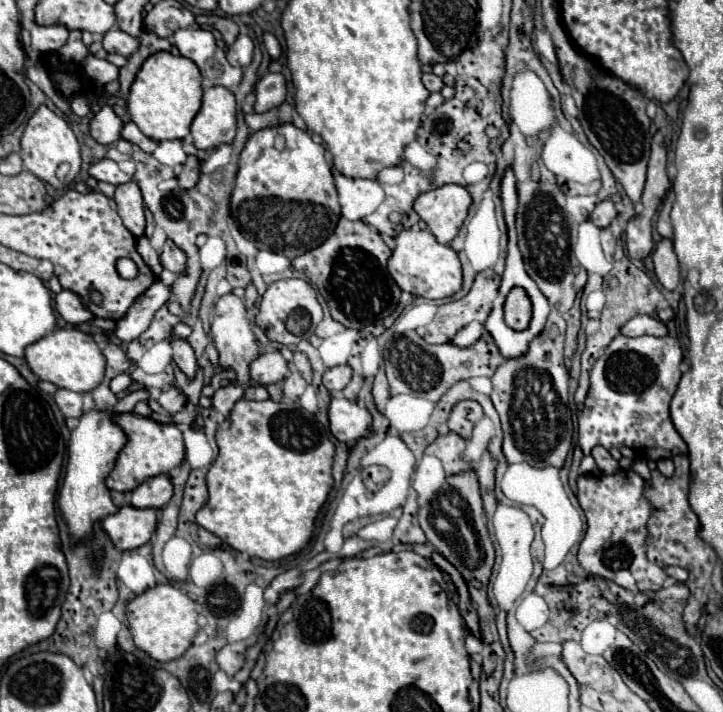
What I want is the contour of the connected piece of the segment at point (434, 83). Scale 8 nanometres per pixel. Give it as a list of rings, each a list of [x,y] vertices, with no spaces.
[[[424,73],[422,75],[422,83],[424,83],[424,87],[432,93],[432,91],[440,91],[442,87],[444,87],[444,83],[442,83],[442,79],[438,77],[438,75],[434,75],[434,73]]]

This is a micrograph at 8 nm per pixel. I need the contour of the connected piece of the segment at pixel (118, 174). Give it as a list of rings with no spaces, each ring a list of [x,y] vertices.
[[[100,159],[98,163],[92,163],[90,169],[88,169],[88,173],[90,173],[94,179],[104,181],[104,183],[112,183],[112,185],[120,185],[120,183],[126,183],[126,181],[132,179],[130,175],[122,173],[122,171],[118,169],[118,165],[116,165],[114,161],[110,161],[110,159]]]

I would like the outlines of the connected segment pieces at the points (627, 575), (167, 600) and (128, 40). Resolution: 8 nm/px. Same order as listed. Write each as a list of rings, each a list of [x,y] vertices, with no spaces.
[[[632,469],[614,475],[590,473],[578,477],[578,503],[586,515],[586,535],[578,549],[578,563],[584,571],[618,583],[630,591],[660,591],[668,575],[646,559],[646,521],[652,513],[644,497],[644,479]]]
[[[156,585],[136,595],[128,603],[126,615],[136,647],[148,653],[156,661],[172,661],[184,655],[184,651],[192,645],[192,639],[198,631],[198,623],[196,623],[198,613],[194,601],[174,585]]]
[[[110,29],[108,33],[104,33],[102,45],[108,53],[118,53],[118,55],[124,55],[124,57],[130,57],[140,47],[138,39],[130,37],[128,33],[124,33],[120,29]]]

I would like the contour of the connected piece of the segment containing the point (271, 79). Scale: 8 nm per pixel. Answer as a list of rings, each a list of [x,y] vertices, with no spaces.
[[[266,73],[254,87],[256,113],[266,113],[284,103],[286,97],[286,79],[282,73]]]

